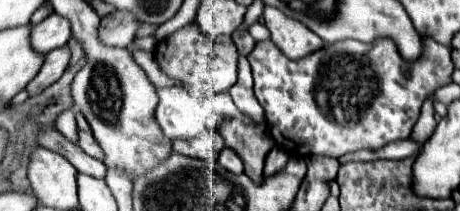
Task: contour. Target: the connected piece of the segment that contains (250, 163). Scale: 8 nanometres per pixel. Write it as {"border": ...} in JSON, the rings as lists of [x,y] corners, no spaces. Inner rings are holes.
{"border":[[[224,120],[220,134],[224,136],[226,146],[232,148],[244,162],[244,174],[262,184],[264,158],[274,146],[270,130],[266,126],[244,126],[238,120]]]}

